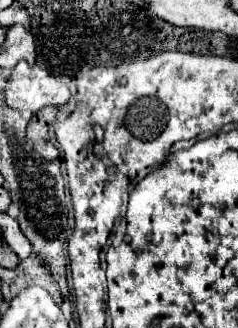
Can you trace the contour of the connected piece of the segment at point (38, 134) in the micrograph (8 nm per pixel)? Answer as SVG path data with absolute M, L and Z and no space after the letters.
M44 108L44 112L40 114L34 114L30 124L28 124L28 130L26 130L26 136L28 140L32 142L32 148L48 162L56 160L58 158L58 150L56 146L50 142L50 136L48 136L48 130L50 130L50 124L56 120L56 108Z

